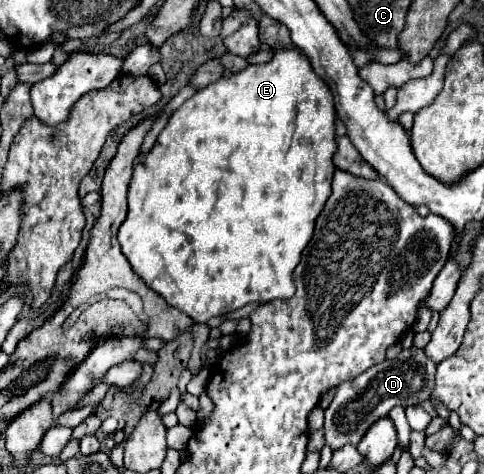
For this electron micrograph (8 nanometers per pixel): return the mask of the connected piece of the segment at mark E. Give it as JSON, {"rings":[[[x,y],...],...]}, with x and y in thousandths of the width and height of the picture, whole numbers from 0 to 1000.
{"rings":[[[616,103],[570,108],[558,133],[512,137],[504,150],[475,158],[471,167],[459,162],[446,175],[434,175],[426,188],[409,192],[401,205],[393,205],[372,230],[364,230],[351,243],[343,268],[322,293],[322,306],[306,323],[302,344],[277,352],[277,373],[269,382],[269,403],[264,403],[264,458],[244,487],[252,534],[269,551],[277,576],[285,576],[285,584],[314,614],[322,614],[351,648],[364,648],[368,656],[393,665],[409,681],[426,681],[446,665],[479,660],[512,639],[554,639],[562,631],[603,627],[612,614],[603,593],[603,572],[616,559],[624,525],[645,500],[649,466],[682,411],[682,386],[690,365],[686,327],[694,319],[690,255],[694,255],[694,234],[686,217],[686,196],[674,184],[674,175],[649,154],[628,112],[620,112]]]}

